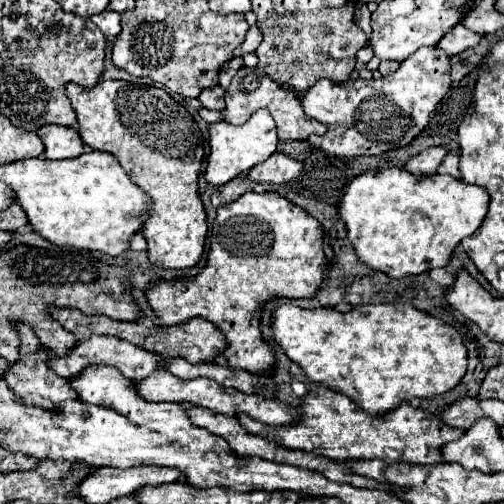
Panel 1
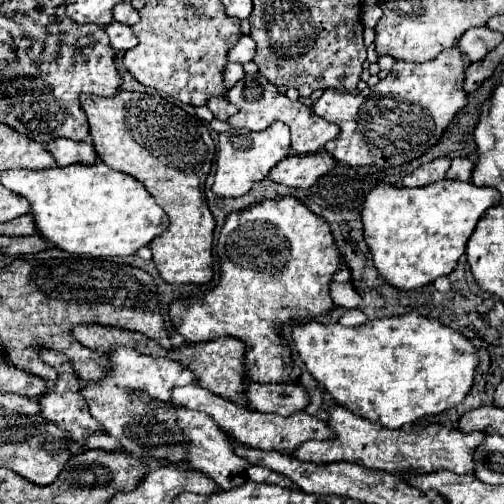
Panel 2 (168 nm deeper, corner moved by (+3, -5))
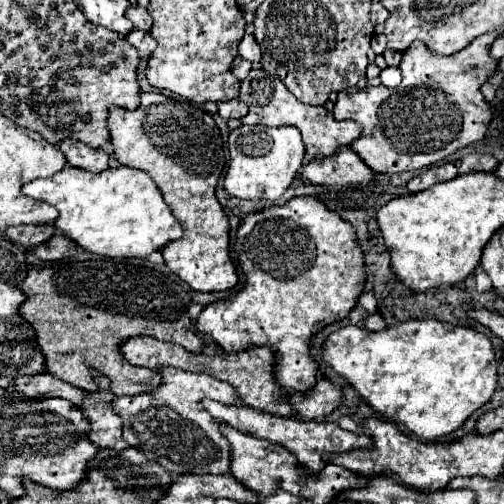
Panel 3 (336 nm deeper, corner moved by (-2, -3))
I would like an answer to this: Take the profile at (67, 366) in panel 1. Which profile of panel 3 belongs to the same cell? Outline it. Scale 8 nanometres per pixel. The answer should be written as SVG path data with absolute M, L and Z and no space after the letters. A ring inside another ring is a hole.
M166 368L158 372L162 376L162 384L156 390L138 396L120 396L112 402L114 412L118 412L118 416L122 416L124 420L126 442L142 450L146 458L150 458L150 462L162 464L170 474L230 474L230 442L220 432L220 422L206 414L202 400L210 398L222 404L238 404L238 392L230 384L210 378L208 374L194 374L178 368Z

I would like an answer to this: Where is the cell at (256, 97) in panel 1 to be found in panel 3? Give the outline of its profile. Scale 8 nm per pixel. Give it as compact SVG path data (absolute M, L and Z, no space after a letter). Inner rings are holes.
M250 70L246 80L240 88L240 100L246 102L250 112L242 118L242 124L264 124L264 126L296 126L302 132L302 138L306 142L308 156L332 156L342 146L350 146L356 138L360 138L362 128L360 124L346 120L338 122L334 120L332 112L324 106L308 106L302 104L284 84L278 76L268 74L266 70Z

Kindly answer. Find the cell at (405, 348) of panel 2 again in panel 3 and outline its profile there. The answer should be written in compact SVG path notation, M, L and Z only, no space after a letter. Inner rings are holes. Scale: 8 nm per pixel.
M434 318L408 320L382 332L346 326L332 332L324 360L386 420L404 424L422 440L436 440L458 430L498 388L498 366L492 342L472 330Z

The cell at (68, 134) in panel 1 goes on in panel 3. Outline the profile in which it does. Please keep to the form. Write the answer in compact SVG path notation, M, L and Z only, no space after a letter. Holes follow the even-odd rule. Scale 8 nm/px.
M66 140L60 144L60 150L64 152L68 164L72 164L74 168L82 168L88 172L102 172L110 166L110 156L106 150L98 148L90 148L82 142L74 142L74 140Z

